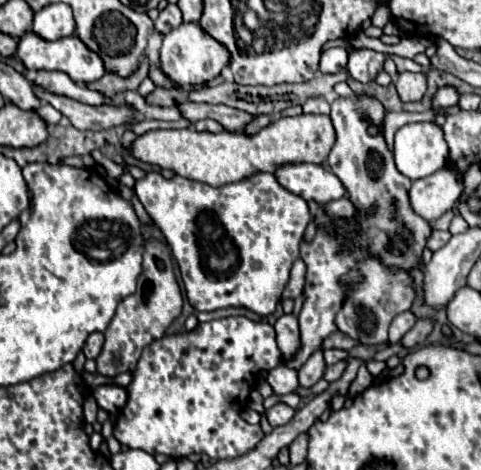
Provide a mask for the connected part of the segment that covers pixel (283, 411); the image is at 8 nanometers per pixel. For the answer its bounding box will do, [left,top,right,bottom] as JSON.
[266,404,296,426]

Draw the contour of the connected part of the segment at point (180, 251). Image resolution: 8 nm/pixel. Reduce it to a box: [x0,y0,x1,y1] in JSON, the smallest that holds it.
[134,172,310,316]

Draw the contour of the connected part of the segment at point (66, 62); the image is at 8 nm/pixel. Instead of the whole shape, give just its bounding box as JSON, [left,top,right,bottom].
[18,32,106,82]

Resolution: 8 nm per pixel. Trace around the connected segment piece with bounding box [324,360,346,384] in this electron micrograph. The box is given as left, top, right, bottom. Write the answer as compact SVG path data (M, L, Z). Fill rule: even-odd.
M342 360L342 362L338 362L338 364L332 364L332 366L328 366L326 368L326 372L324 372L324 380L326 382L336 382L340 376L342 376L342 372L344 372L344 368L346 368L346 362Z

